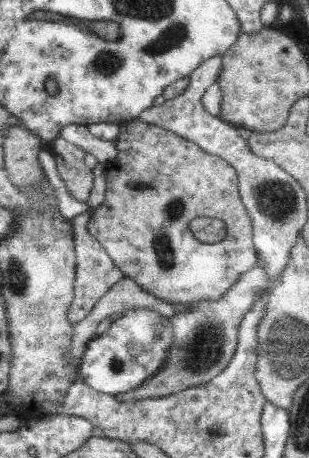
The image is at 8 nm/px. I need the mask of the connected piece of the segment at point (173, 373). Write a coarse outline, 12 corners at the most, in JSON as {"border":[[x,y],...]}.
{"border":[[259,259],[220,298],[168,316],[166,364],[120,402],[209,383],[270,279]]}

